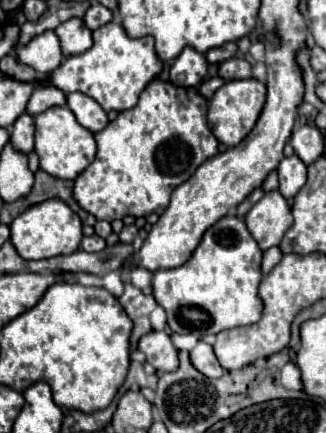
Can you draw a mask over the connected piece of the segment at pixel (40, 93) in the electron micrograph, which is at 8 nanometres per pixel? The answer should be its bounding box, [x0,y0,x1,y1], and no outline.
[27,86,65,116]

